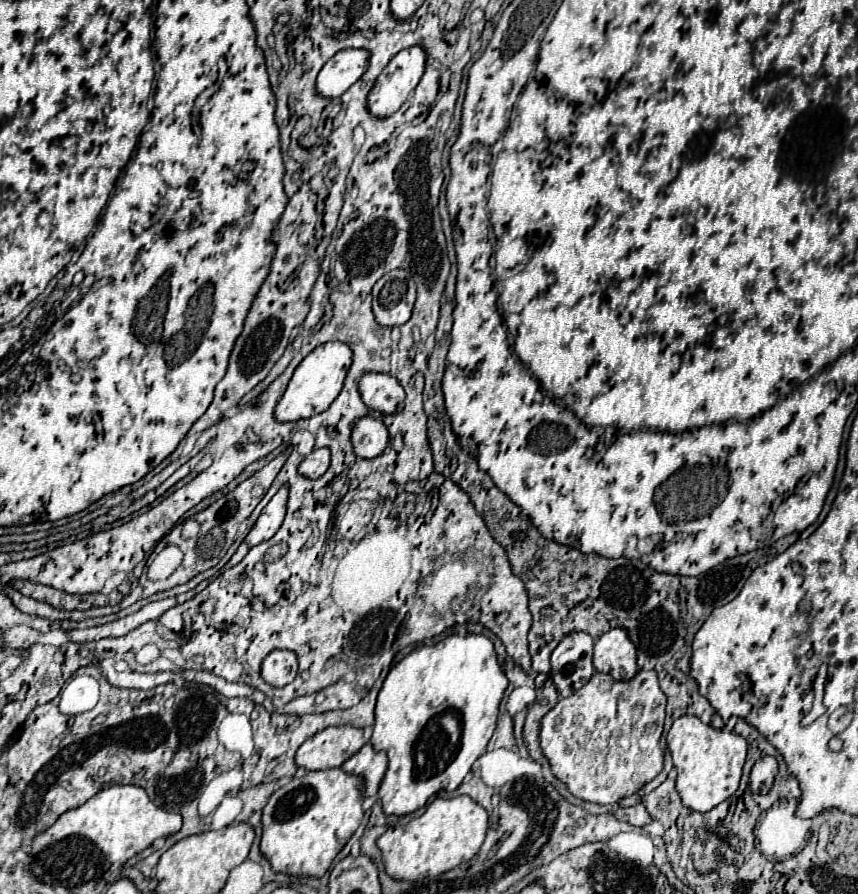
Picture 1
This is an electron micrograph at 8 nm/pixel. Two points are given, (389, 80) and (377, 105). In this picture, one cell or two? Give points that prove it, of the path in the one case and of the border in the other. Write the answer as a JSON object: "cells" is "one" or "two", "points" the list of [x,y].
{"cells":"one","points":[[378,105]]}

